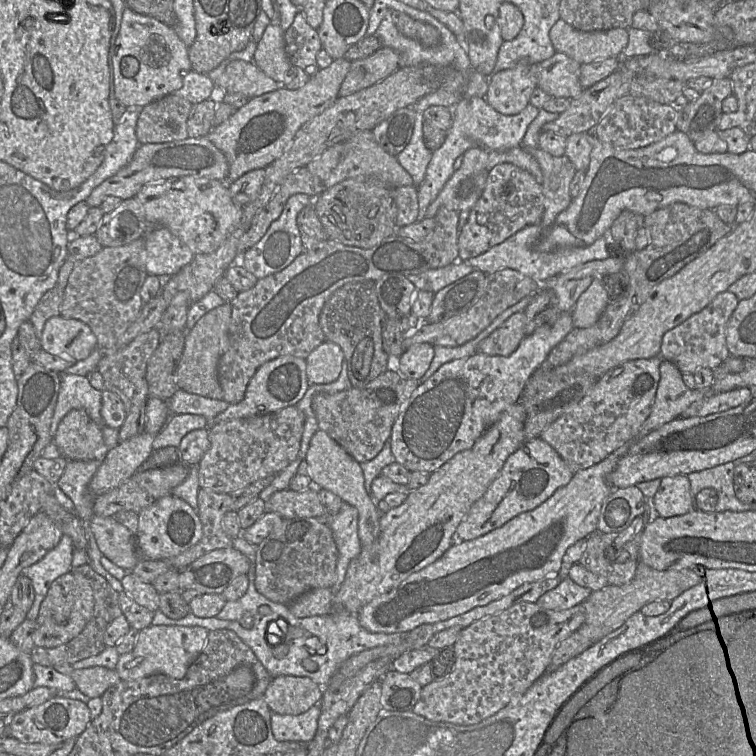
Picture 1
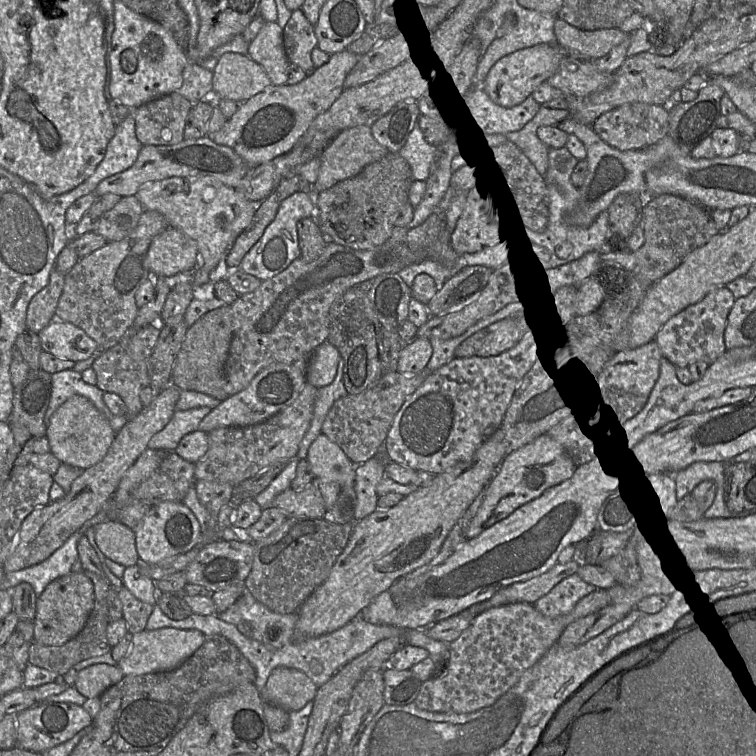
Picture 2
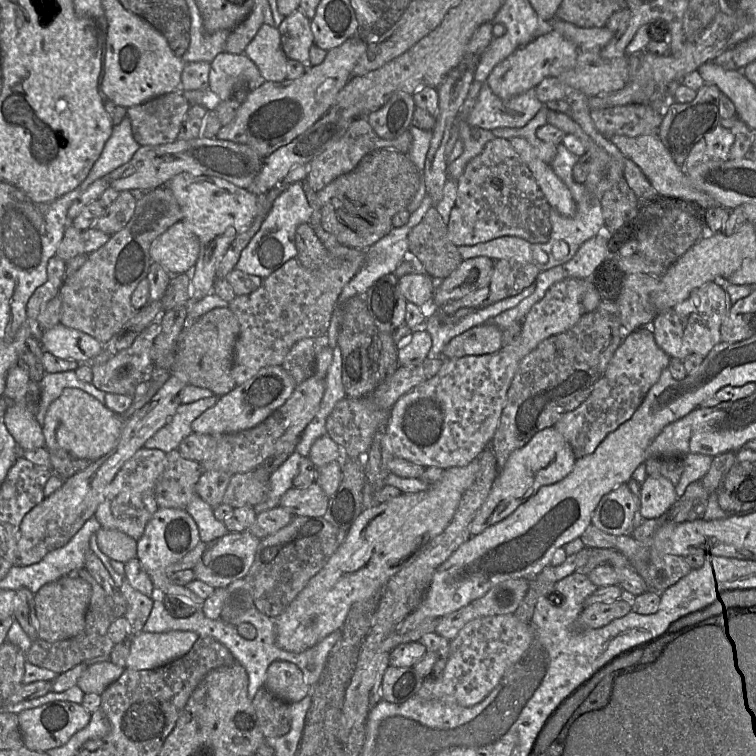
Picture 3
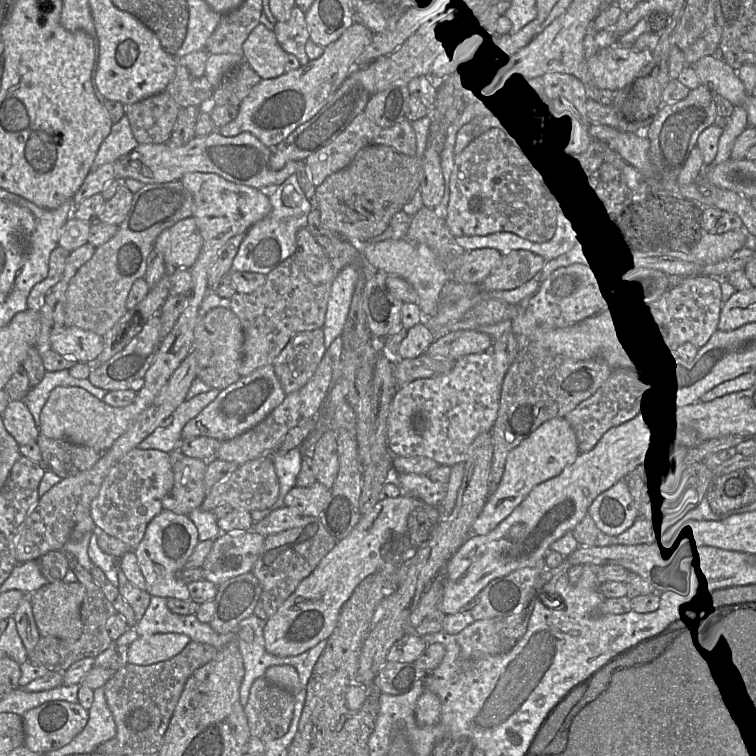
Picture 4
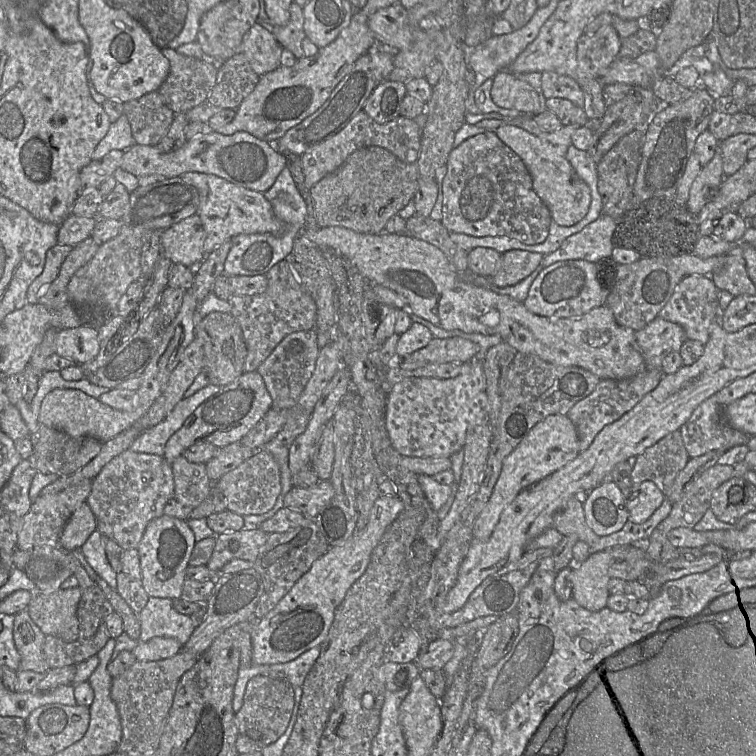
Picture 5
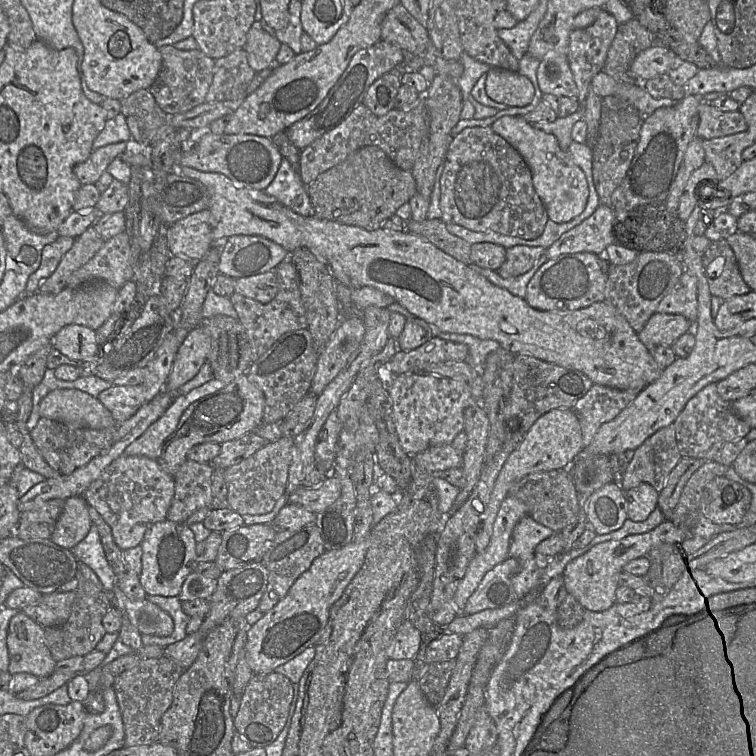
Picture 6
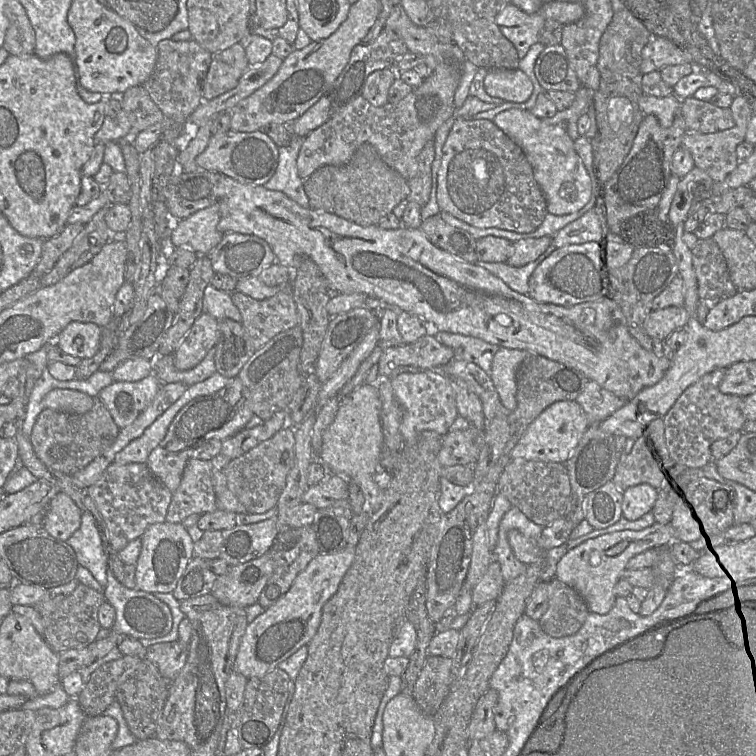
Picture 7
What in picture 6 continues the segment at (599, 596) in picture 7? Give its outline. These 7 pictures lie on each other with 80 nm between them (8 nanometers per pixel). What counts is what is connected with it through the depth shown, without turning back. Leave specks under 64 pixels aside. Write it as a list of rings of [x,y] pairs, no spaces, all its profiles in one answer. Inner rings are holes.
[[[664,520],[653,530],[637,535],[629,535],[620,540],[610,540],[591,547],[586,553],[570,561],[563,571],[565,587],[586,610],[604,612],[615,603],[615,591],[619,575],[631,560],[647,556],[657,546],[679,546],[688,543],[689,531],[677,527],[670,520]]]

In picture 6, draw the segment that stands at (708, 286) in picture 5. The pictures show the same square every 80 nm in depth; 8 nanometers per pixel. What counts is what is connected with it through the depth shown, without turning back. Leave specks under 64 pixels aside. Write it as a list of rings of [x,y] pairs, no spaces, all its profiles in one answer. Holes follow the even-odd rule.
[[[684,272],[677,285],[659,302],[656,312],[682,315],[694,326],[698,316],[696,278]]]

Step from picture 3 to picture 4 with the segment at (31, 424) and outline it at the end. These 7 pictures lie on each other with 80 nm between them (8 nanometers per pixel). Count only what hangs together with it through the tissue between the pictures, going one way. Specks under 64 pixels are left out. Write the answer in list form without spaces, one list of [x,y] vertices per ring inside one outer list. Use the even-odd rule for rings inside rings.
[[[10,400],[1,418],[6,430],[20,446],[37,441],[40,426],[35,424],[31,412],[23,401]]]

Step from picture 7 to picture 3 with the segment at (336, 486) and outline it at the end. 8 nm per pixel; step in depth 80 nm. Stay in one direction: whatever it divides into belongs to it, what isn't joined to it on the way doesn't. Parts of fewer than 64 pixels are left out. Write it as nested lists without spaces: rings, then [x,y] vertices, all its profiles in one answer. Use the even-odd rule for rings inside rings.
[[[315,482],[305,488],[288,489],[280,498],[279,506],[295,517],[323,517],[329,497]]]

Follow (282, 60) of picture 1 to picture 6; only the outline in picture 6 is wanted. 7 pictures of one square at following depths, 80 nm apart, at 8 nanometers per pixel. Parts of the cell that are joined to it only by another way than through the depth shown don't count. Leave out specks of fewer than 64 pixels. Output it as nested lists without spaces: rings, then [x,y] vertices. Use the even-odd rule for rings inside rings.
[[[255,21],[250,28],[244,50],[250,67],[255,72],[272,68],[282,43],[261,28],[260,21]]]

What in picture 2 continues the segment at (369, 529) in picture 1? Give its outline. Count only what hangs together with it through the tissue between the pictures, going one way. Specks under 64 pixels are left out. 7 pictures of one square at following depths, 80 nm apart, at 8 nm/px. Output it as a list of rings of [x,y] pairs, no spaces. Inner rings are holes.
[[[320,434],[311,443],[306,459],[315,481],[336,482],[340,486],[354,485],[356,465],[325,434]]]

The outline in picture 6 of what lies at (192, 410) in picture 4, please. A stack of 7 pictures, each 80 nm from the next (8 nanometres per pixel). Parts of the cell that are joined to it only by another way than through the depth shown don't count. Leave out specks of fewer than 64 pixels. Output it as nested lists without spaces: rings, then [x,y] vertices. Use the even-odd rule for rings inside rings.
[[[213,378],[200,387],[191,390],[187,394],[177,393],[174,401],[165,413],[146,431],[133,441],[124,451],[126,456],[145,456],[150,459],[157,459],[161,448],[166,440],[176,429],[184,411],[194,402],[202,397],[211,395],[227,384]]]

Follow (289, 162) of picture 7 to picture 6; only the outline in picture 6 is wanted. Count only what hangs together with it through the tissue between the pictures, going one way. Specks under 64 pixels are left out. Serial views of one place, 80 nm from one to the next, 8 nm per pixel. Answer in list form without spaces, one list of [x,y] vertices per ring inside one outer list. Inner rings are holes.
[[[284,157],[275,178],[263,191],[297,214],[313,215],[306,185],[302,182],[298,171]]]

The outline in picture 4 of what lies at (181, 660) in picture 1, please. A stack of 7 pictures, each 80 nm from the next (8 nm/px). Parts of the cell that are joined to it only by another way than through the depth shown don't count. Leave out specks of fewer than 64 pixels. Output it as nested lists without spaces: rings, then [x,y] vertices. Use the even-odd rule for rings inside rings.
[[[159,633],[139,636],[131,643],[128,663],[151,665],[173,658],[189,643],[191,638],[181,633]]]

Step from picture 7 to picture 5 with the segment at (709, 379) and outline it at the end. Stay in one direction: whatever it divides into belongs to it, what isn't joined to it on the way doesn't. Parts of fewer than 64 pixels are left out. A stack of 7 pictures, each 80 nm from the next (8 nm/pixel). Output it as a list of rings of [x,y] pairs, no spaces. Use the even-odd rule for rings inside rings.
[[[708,398],[680,427],[683,444],[690,458],[710,451],[726,451],[747,443],[750,436],[730,425],[724,407]]]

